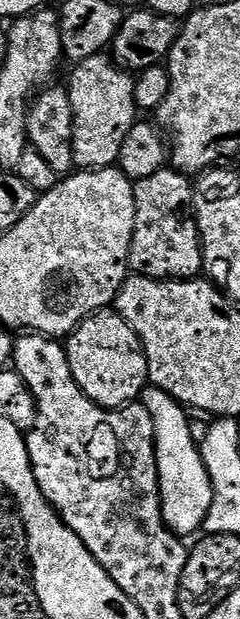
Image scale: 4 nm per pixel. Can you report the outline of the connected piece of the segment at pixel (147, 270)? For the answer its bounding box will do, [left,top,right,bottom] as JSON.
[127,167,202,281]

